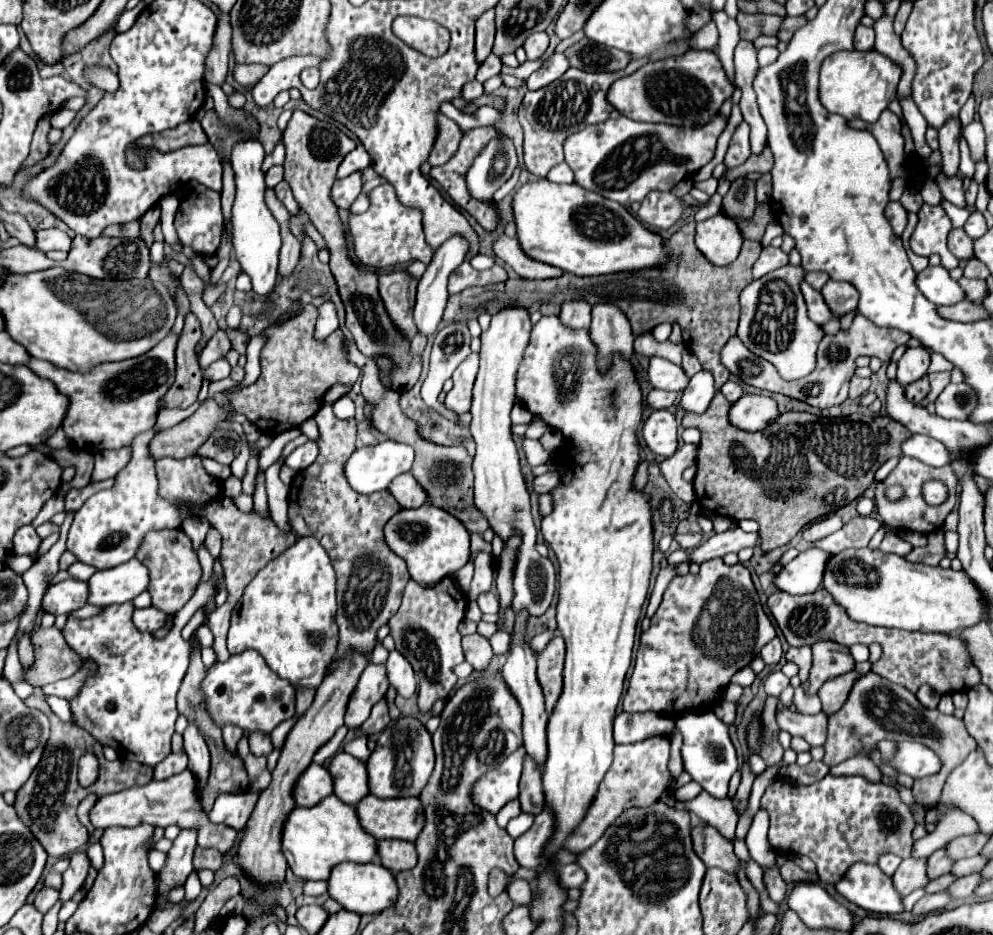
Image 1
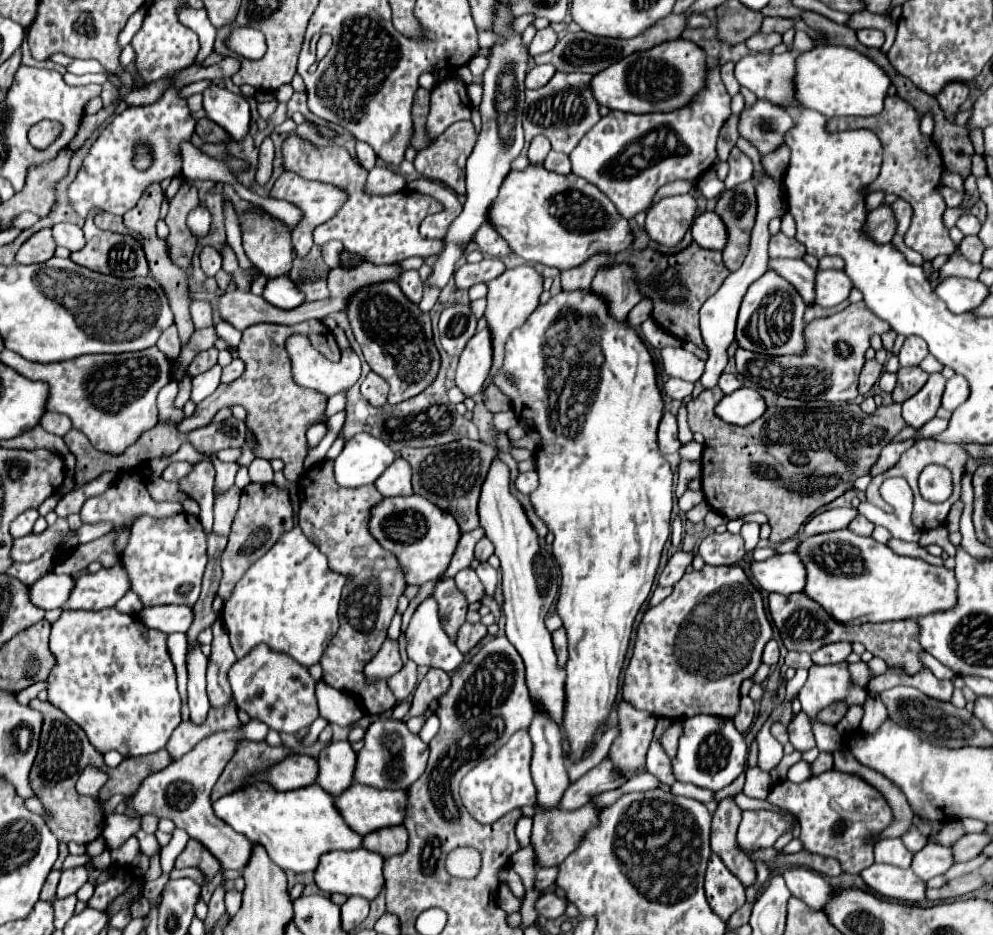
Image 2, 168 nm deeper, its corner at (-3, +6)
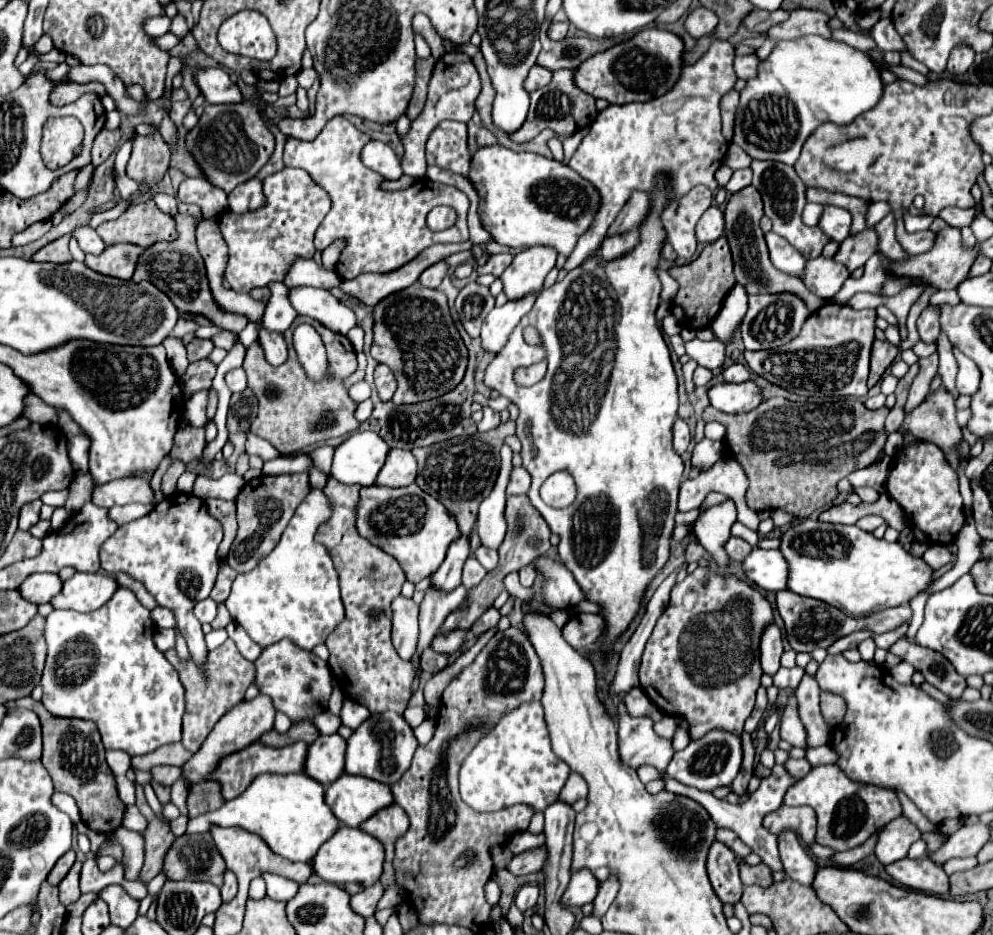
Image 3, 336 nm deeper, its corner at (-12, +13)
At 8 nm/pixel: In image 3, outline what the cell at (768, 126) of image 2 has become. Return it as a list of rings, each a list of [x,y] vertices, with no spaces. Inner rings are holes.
[[[817,35],[793,41],[779,41],[773,53],[761,63],[757,79],[749,79],[745,91],[741,93],[735,117],[733,143],[737,143],[755,159],[771,159],[781,161],[785,165],[795,165],[801,145],[821,123],[833,121],[845,125],[853,121],[855,117],[873,109],[881,101],[883,87],[885,85],[881,81],[881,71],[871,61],[871,57],[859,49],[849,47],[847,43]]]

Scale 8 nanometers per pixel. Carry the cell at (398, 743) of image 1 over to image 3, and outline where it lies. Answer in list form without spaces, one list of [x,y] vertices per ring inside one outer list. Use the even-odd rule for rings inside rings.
[[[385,711],[379,715],[371,715],[347,739],[345,771],[351,775],[377,779],[379,783],[391,785],[391,783],[397,783],[401,779],[401,775],[411,767],[417,747],[419,747],[419,743],[417,743],[417,737],[413,735],[413,729],[399,713]]]

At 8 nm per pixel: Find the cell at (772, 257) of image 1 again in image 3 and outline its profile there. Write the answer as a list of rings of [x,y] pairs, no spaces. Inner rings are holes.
[[[753,159],[751,169],[753,169],[753,185],[757,187],[757,191],[763,197],[765,215],[771,217],[773,231],[777,235],[785,237],[807,259],[819,257],[821,255],[821,249],[825,247],[825,243],[829,239],[825,239],[825,235],[821,235],[821,231],[817,227],[807,227],[807,225],[801,223],[801,211],[805,207],[805,185],[801,183],[801,179],[795,173],[795,169],[789,167],[789,165],[783,165],[783,163],[759,161],[759,159]]]

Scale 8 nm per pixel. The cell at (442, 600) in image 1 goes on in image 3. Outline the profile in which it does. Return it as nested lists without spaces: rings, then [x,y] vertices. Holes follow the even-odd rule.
[[[415,706],[415,707],[407,707],[403,714],[404,719],[409,723],[410,727],[414,729],[419,726],[425,719],[426,714],[423,710],[423,707]]]

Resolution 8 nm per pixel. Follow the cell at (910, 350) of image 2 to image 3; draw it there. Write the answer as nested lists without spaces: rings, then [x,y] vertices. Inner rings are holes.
[[[927,307],[917,319],[917,331],[923,343],[935,343],[939,337],[939,315],[937,307]]]

